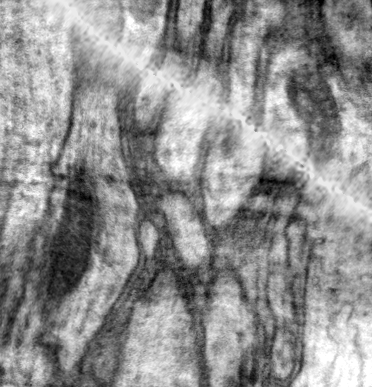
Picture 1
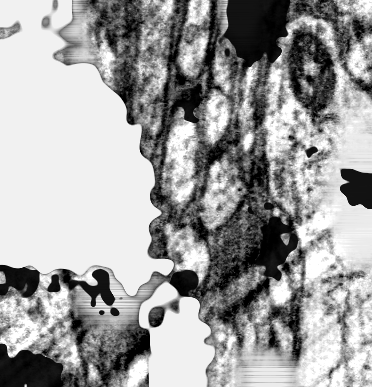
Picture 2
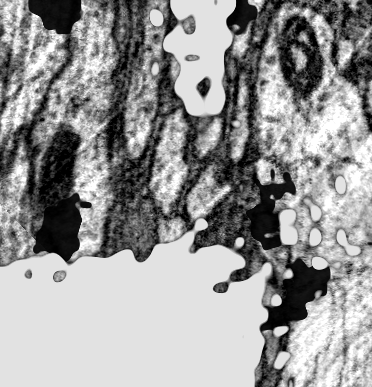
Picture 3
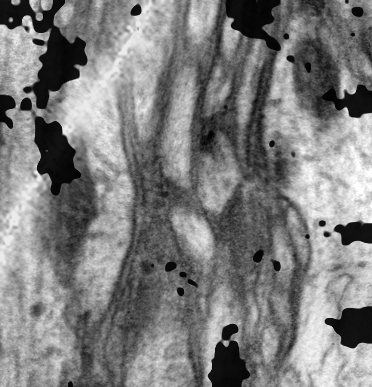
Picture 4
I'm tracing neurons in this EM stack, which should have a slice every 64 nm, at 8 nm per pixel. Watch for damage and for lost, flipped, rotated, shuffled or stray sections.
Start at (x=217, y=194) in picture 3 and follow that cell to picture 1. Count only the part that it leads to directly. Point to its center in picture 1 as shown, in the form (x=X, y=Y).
(x=234, y=170)

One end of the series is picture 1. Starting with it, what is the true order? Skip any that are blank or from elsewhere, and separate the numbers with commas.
1, 4, 2, 3

